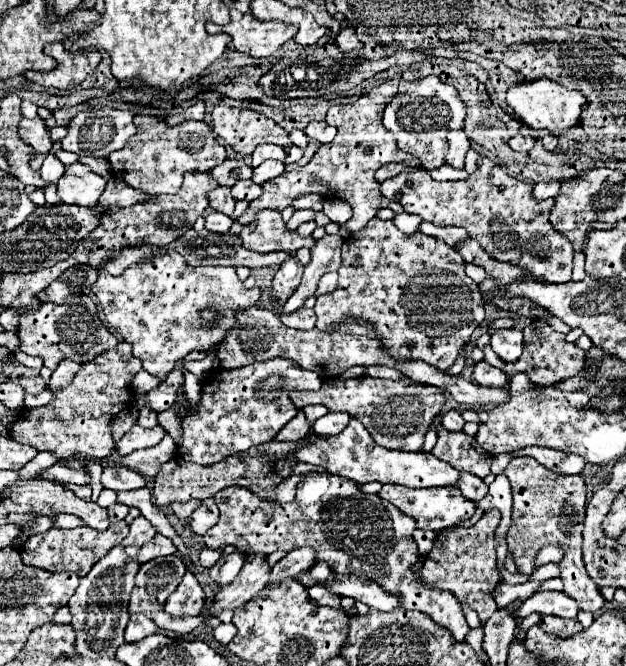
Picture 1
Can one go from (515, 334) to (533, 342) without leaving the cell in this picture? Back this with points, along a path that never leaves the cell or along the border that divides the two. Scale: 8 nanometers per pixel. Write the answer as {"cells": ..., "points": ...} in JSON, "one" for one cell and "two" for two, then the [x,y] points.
{"cells":"two","points":[[489,333],[491,335],[490,345],[493,349],[493,352],[503,362],[510,364],[515,363],[522,356],[523,331]]}

